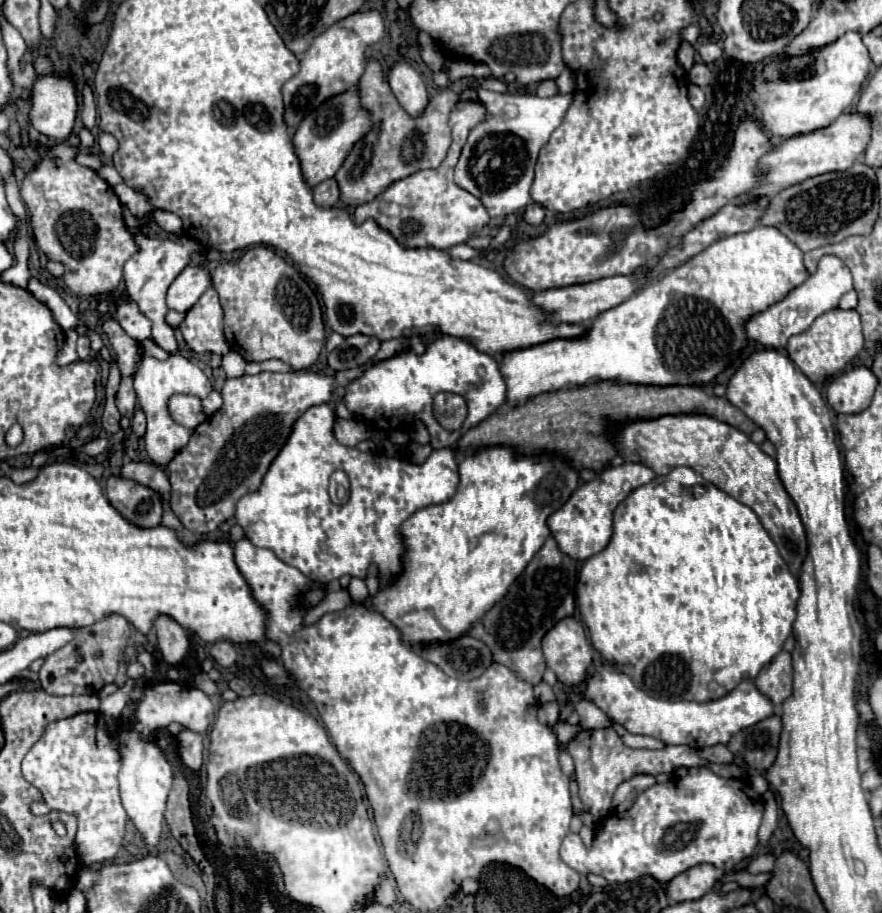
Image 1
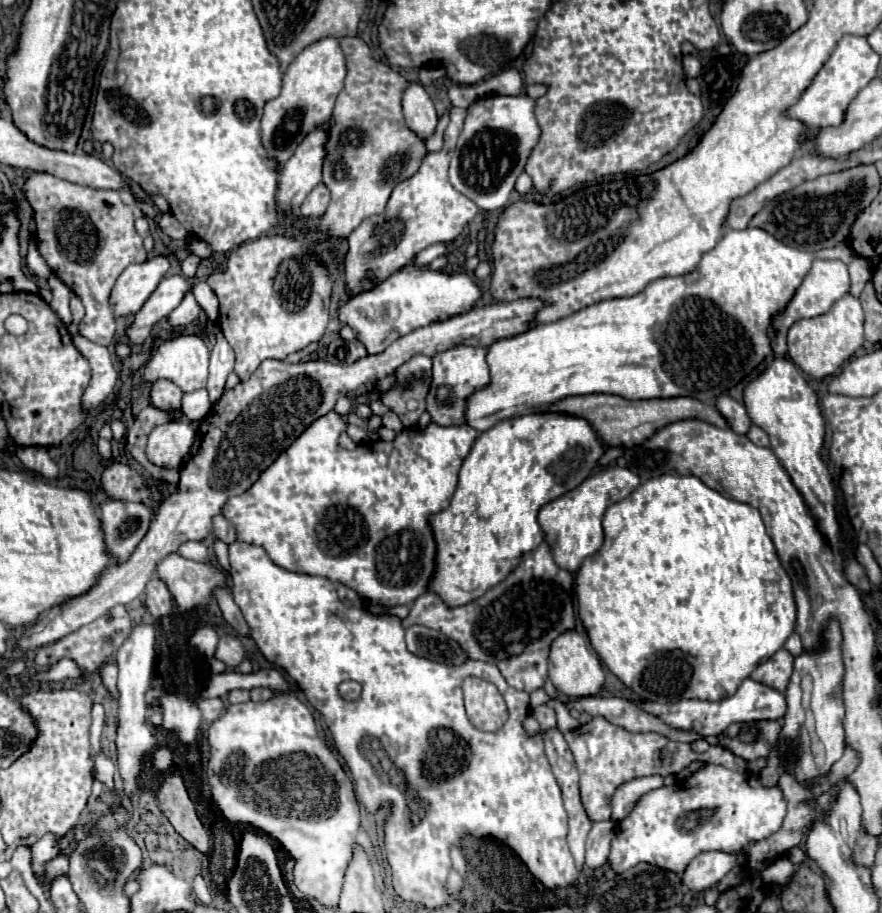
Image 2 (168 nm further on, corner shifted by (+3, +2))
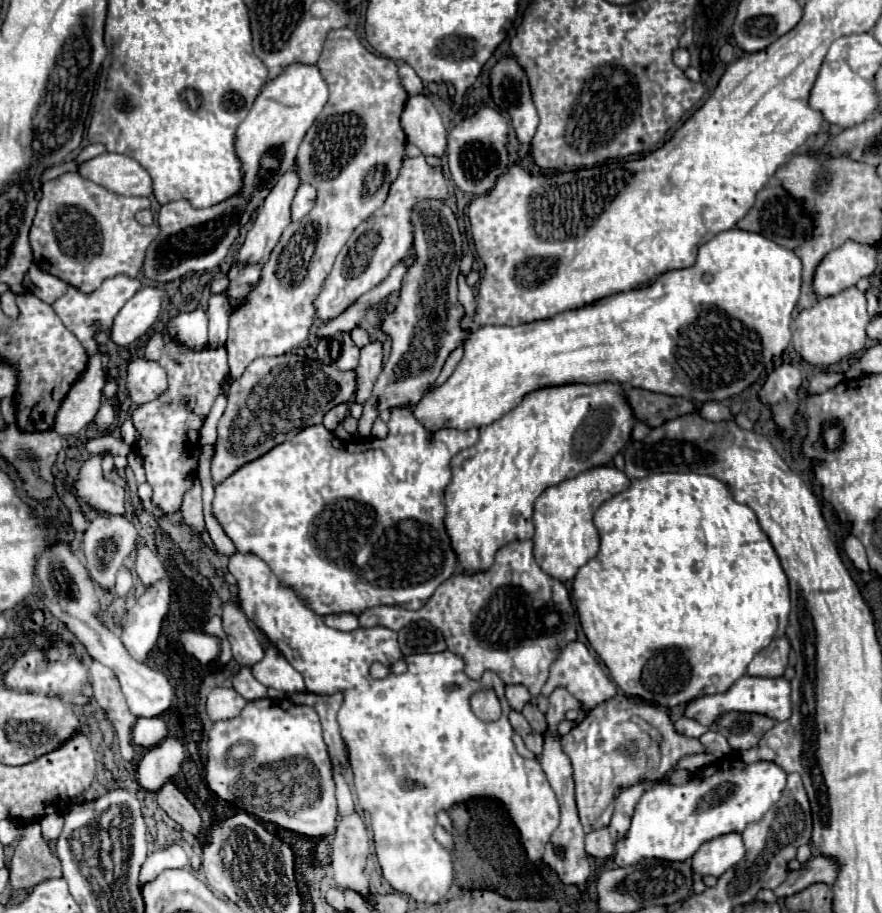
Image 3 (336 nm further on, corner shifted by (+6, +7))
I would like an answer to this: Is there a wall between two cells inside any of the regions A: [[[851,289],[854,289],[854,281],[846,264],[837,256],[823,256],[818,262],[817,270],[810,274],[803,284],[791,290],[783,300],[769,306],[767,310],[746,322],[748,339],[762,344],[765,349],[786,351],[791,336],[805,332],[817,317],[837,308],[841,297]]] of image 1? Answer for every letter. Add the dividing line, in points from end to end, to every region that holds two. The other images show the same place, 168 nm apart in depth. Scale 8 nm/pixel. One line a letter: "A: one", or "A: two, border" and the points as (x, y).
A: one

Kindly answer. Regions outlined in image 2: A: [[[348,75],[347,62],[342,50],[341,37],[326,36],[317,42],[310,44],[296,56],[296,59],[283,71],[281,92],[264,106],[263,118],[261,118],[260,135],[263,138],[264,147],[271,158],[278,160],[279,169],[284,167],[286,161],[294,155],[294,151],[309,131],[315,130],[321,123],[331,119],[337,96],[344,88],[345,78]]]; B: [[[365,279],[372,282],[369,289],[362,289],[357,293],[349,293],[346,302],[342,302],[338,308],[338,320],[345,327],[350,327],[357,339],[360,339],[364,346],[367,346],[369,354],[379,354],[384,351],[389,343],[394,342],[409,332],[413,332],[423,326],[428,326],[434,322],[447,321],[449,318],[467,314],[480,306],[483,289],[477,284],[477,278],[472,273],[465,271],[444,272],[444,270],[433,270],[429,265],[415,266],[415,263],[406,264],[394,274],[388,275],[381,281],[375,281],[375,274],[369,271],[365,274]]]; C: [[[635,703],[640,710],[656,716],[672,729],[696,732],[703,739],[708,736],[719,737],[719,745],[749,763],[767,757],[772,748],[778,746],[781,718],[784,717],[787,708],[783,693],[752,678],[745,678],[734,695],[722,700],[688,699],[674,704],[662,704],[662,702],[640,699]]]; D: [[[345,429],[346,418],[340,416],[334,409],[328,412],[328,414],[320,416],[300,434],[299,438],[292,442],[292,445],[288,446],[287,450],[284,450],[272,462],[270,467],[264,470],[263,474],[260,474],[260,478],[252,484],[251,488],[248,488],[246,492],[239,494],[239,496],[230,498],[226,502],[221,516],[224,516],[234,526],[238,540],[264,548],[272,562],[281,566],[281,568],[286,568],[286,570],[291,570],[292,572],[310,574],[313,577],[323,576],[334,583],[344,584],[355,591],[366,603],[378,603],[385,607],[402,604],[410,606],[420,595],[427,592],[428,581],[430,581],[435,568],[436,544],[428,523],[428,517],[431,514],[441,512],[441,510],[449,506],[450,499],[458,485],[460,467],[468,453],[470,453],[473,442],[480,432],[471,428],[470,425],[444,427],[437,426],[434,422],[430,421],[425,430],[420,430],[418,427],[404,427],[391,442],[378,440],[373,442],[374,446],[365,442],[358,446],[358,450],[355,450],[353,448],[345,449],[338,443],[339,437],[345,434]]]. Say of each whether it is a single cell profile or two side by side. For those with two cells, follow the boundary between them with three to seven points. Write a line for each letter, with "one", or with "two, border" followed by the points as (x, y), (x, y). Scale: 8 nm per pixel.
A: one
B: one
C: two, border (780, 721), (778, 719), (758, 719), (734, 722), (718, 736)
D: one

